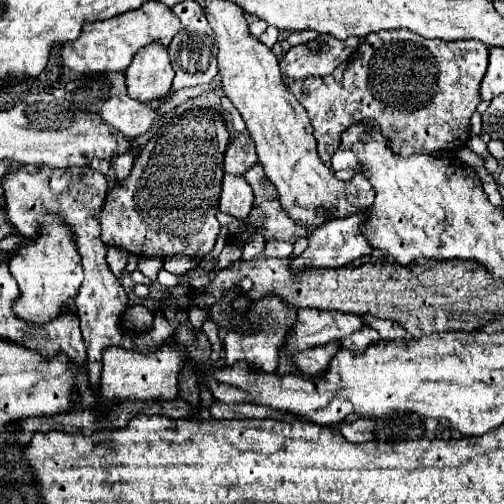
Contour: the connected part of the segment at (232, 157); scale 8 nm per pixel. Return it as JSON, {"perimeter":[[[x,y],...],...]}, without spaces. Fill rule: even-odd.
{"perimeter":[[[244,131],[244,133],[232,137],[228,143],[228,149],[224,153],[224,161],[222,161],[224,173],[244,175],[256,163],[258,163],[258,157],[256,157],[250,133]]]}

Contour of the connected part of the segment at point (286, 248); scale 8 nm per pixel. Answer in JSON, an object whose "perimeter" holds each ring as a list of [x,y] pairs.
{"perimeter":[[[270,241],[268,243],[268,257],[290,257],[292,245],[286,241]]]}

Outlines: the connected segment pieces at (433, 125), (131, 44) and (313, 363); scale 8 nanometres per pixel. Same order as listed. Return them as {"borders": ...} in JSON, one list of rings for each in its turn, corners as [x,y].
{"borders":[[[[394,29],[384,33],[372,33],[366,43],[348,59],[342,61],[334,73],[324,79],[290,81],[284,77],[296,99],[310,113],[314,127],[314,137],[318,143],[318,153],[324,163],[328,163],[340,145],[340,135],[356,121],[374,121],[380,125],[384,137],[390,139],[394,153],[434,153],[466,147],[470,139],[470,115],[476,111],[480,97],[478,87],[488,67],[488,47],[480,41],[436,41],[420,37],[408,29]]],[[[148,1],[148,5],[142,5],[140,9],[134,9],[132,13],[120,13],[120,17],[84,23],[80,37],[62,45],[62,49],[60,49],[62,65],[70,67],[72,71],[78,71],[78,73],[124,71],[140,47],[144,47],[152,41],[160,41],[160,43],[168,45],[180,29],[182,29],[180,21],[172,13],[170,7],[166,7],[160,1]]],[[[336,343],[316,345],[312,349],[304,349],[304,351],[296,353],[296,357],[292,357],[292,363],[304,375],[320,375],[328,367],[328,363],[330,363],[330,359],[334,357],[336,351],[338,351]]]]}

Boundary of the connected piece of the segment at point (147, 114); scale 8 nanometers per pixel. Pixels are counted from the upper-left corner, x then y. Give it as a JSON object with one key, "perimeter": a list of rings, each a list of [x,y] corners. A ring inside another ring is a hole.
{"perimeter":[[[128,95],[108,99],[102,105],[100,115],[106,123],[122,131],[122,135],[128,139],[148,133],[154,127],[154,123],[160,119],[156,109],[152,109],[150,105],[138,105]]]}

